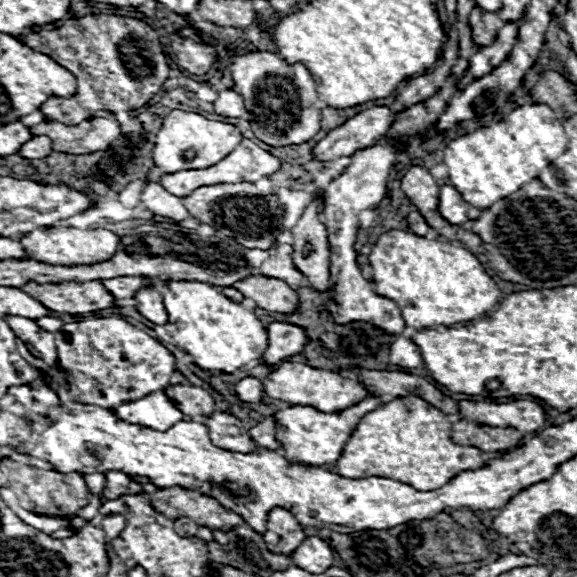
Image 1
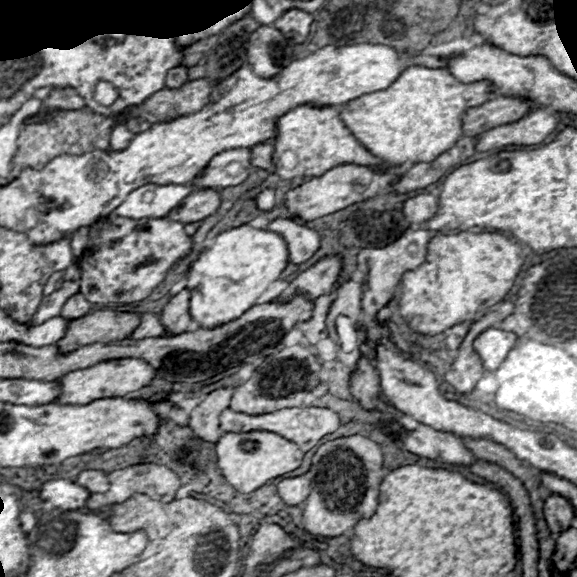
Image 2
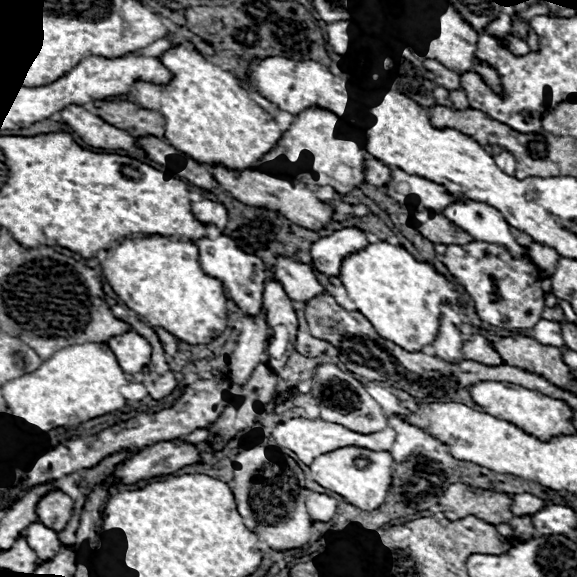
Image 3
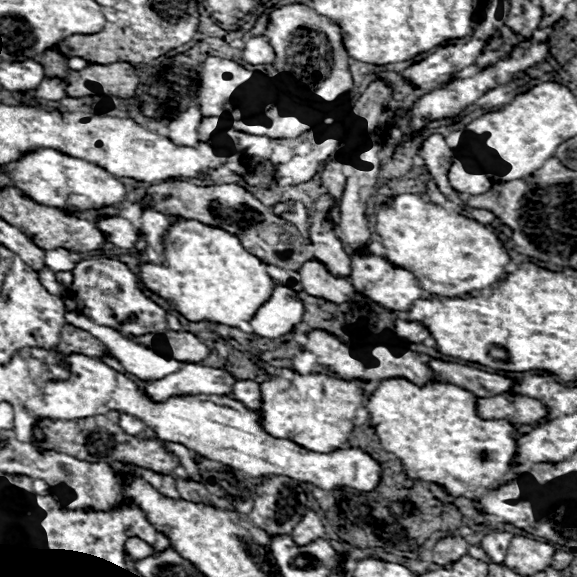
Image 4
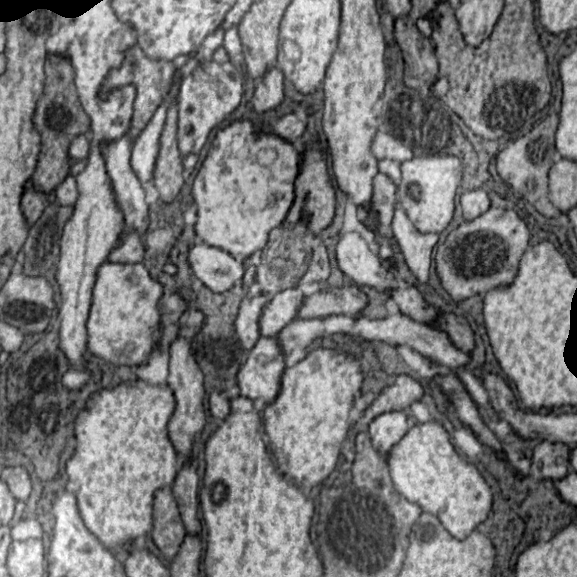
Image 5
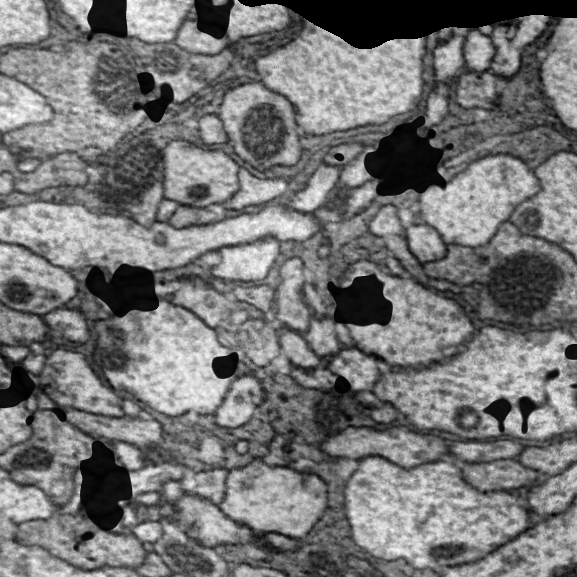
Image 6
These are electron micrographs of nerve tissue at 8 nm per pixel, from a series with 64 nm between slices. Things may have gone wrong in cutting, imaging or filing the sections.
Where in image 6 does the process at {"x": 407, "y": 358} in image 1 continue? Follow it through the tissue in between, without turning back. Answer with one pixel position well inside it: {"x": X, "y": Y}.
{"x": 388, "y": 414}

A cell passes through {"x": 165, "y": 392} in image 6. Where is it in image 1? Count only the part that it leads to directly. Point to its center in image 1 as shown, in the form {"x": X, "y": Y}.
{"x": 222, "y": 336}

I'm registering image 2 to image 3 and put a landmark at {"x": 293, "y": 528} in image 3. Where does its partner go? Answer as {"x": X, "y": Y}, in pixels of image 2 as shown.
{"x": 319, "y": 515}

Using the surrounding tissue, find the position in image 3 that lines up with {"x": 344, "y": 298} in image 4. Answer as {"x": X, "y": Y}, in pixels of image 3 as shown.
{"x": 275, "y": 252}

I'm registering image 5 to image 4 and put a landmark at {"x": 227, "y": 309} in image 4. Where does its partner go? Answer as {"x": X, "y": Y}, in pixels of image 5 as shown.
{"x": 212, "y": 220}

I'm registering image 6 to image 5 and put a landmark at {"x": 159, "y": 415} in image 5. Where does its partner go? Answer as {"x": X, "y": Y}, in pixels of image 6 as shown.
{"x": 385, "y": 470}

